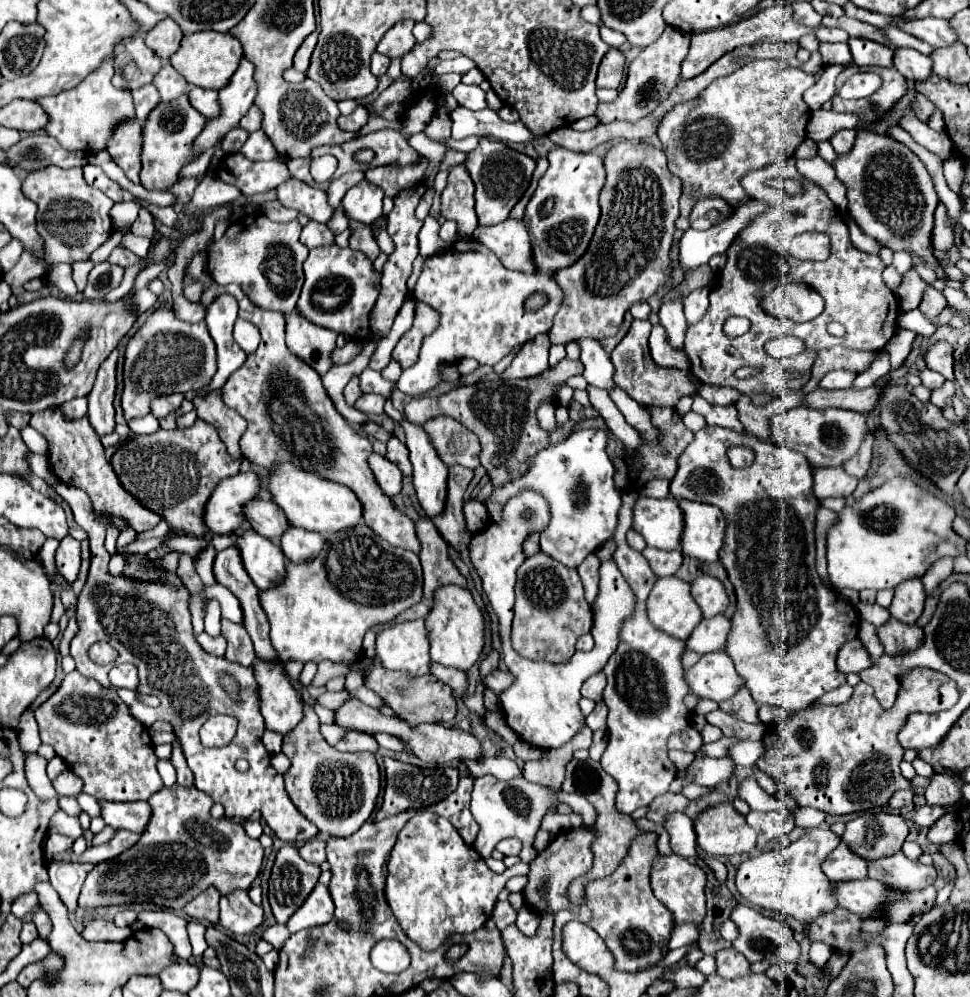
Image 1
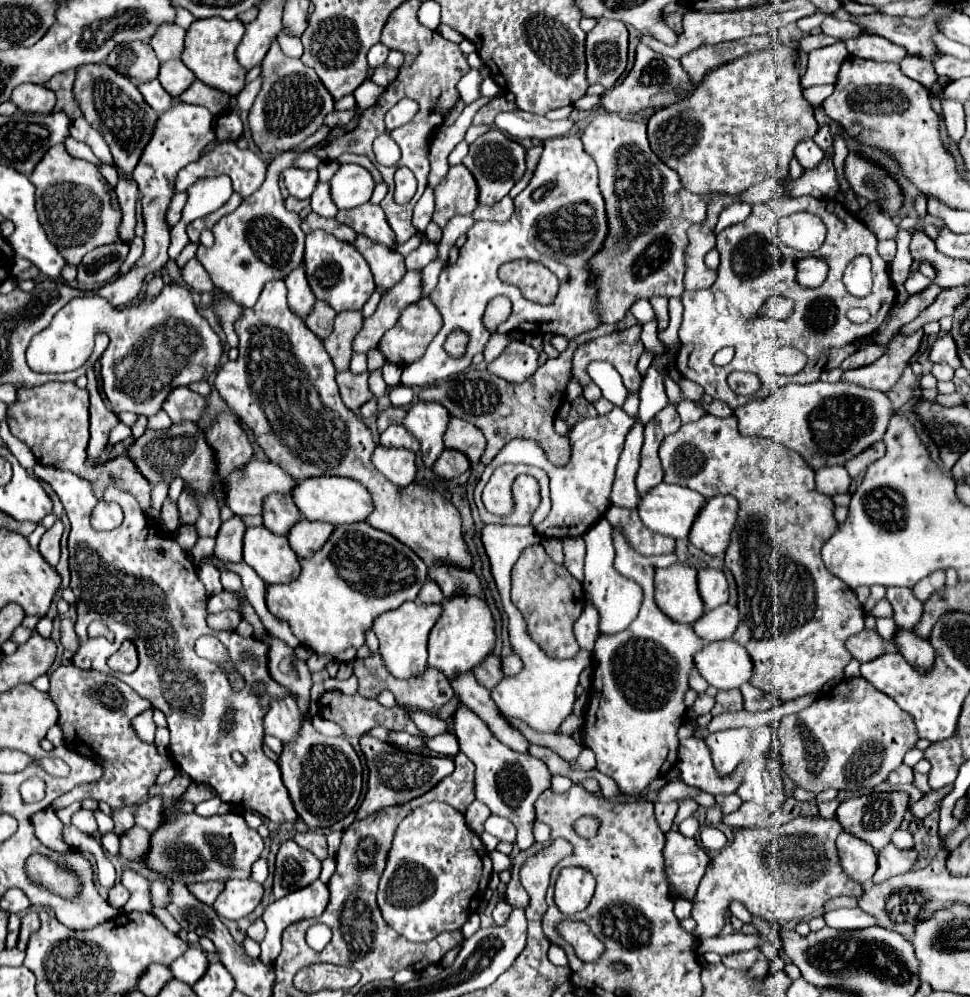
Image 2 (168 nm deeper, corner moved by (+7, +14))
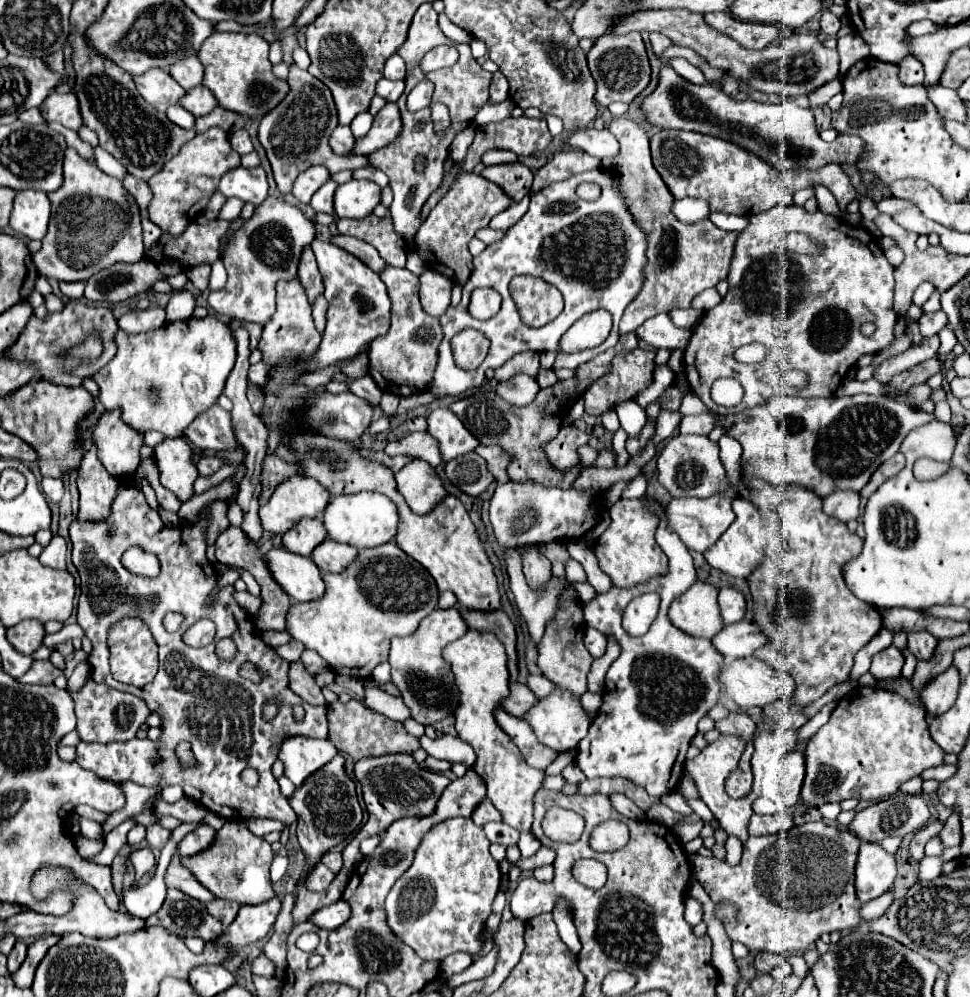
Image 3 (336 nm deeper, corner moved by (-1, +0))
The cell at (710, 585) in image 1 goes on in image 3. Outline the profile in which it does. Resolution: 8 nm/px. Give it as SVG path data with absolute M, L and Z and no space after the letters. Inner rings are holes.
M720 588L718 604L720 604L720 614L724 624L740 622L746 614L746 600L736 588Z

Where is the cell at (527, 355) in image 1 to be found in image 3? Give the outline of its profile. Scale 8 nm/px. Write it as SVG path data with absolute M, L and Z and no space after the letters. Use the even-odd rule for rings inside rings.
M516 374L506 382L498 382L496 386L496 394L514 406L530 404L536 398L538 390L540 388L538 388L536 378L528 374Z

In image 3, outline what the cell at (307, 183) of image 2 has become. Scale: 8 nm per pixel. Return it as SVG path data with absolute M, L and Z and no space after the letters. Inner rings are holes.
M310 166L308 170L304 170L296 182L294 182L294 190L292 194L302 202L308 204L312 194L330 178L330 172L326 166Z

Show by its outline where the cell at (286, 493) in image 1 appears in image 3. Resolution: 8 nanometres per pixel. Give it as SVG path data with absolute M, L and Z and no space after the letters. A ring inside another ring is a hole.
M358 492L350 496L334 496L324 510L324 526L328 536L356 548L374 548L392 542L398 530L398 508L378 492Z

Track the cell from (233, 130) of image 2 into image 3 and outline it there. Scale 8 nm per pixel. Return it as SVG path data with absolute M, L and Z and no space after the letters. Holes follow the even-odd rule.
M240 130L240 132L234 132L232 136L230 136L230 142L232 142L232 148L240 154L240 156L244 156L244 154L250 154L252 150L254 150L254 146L252 146L252 140L250 140L250 134L246 132L246 130Z

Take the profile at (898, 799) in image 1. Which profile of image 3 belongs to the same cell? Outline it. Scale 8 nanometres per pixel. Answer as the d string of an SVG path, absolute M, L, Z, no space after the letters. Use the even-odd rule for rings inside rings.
M914 776L914 778L910 778L908 782L904 782L902 786L900 786L900 790L904 792L904 794L918 794L918 792L922 792L922 778L920 776Z

